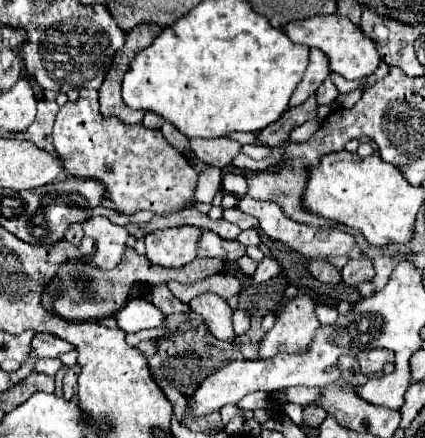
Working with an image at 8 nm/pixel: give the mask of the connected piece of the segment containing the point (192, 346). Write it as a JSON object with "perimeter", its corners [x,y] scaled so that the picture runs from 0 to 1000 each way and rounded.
{"perimeter":[[[485,742],[433,756],[433,760],[409,760],[395,774],[376,774],[376,788],[367,806],[348,820],[348,829],[358,842],[362,870],[372,874],[372,884],[386,893],[386,902],[414,934],[409,947],[419,952],[419,961],[433,957],[433,938],[442,934],[442,911],[452,906],[461,884],[475,874],[475,865],[485,865],[508,842],[532,833],[532,824],[546,820],[546,806],[551,806],[551,792],[499,769]]]}

